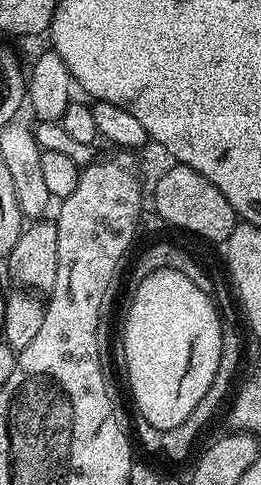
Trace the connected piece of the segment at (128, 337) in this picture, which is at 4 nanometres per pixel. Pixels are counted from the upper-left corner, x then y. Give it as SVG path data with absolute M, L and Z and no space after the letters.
M162 269L153 275L138 278L139 286L131 297L127 318L123 321L123 361L127 364L127 385L135 400L138 416L145 418L153 427L172 429L185 423L193 407L205 399L205 391L213 387L213 379L219 373L223 321L211 302L211 293L197 287L193 279L181 275L181 271Z

